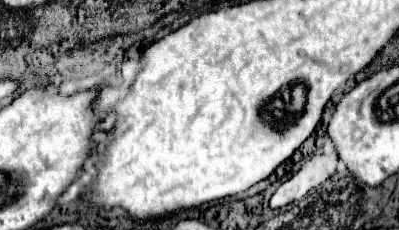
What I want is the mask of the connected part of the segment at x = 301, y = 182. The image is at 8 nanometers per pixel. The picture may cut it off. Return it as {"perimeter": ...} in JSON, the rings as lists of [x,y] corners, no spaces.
{"perimeter":[[[326,154],[315,155],[304,161],[298,172],[276,190],[269,207],[276,210],[306,198],[314,188],[318,188],[336,172],[337,163],[338,156],[334,159]]]}

